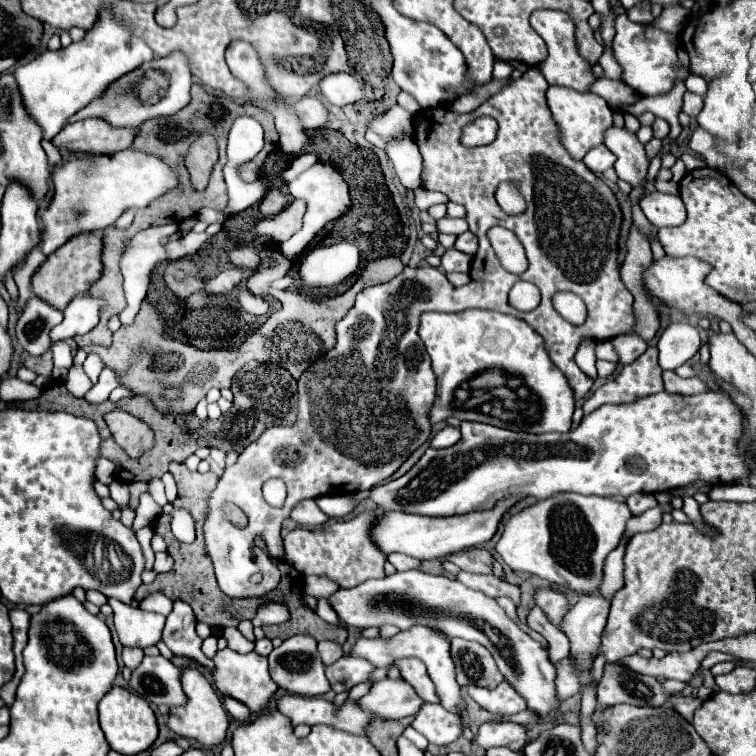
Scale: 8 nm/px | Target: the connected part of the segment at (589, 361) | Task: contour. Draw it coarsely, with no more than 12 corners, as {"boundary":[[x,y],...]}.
{"boundary":[[582,339],[576,363],[592,379],[596,375],[594,339]]}

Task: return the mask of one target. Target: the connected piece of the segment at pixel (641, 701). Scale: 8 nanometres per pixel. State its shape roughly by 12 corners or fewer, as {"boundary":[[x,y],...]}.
{"boundary":[[606,663],[600,705],[660,707],[680,681],[658,681]]}

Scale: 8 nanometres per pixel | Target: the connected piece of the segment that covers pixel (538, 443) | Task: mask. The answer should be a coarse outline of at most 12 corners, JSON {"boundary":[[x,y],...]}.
{"boundary":[[722,393],[602,405],[568,433],[460,423],[368,495],[428,517],[506,495],[736,483]]}

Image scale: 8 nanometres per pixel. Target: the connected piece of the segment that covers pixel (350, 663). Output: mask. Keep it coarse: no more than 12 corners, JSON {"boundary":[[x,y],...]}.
{"boundary":[[344,655],[326,667],[336,693],[368,681],[374,669],[366,659]]}

